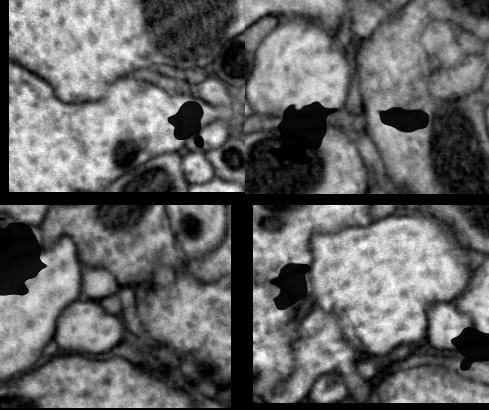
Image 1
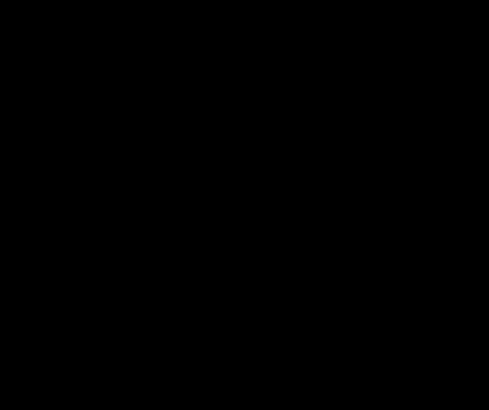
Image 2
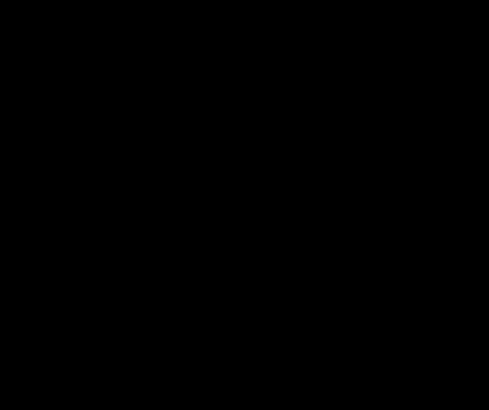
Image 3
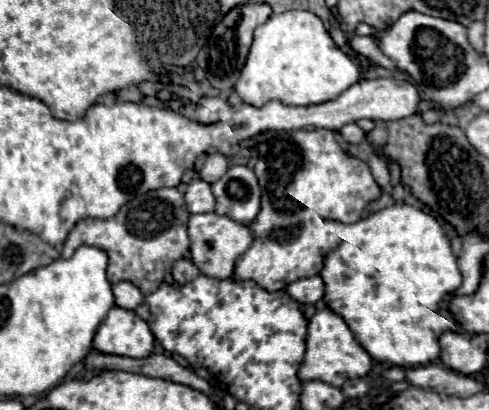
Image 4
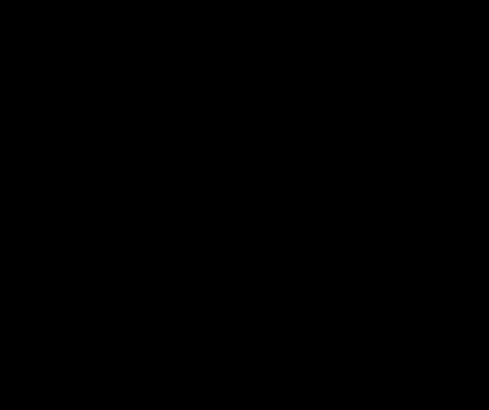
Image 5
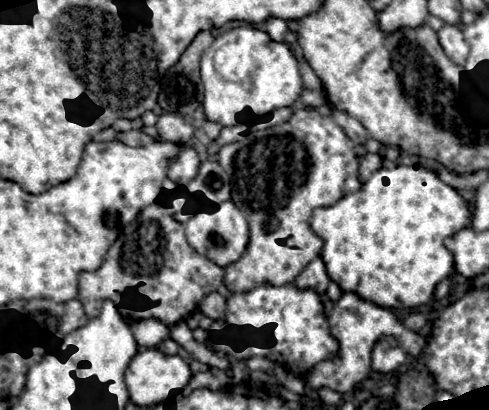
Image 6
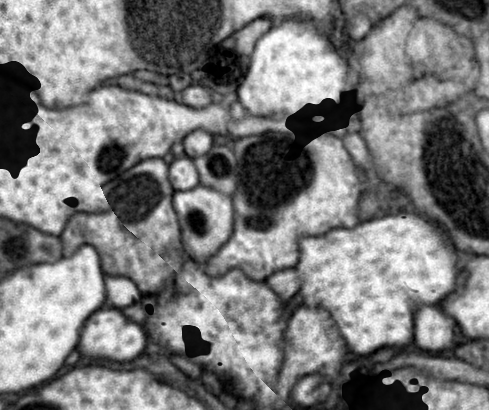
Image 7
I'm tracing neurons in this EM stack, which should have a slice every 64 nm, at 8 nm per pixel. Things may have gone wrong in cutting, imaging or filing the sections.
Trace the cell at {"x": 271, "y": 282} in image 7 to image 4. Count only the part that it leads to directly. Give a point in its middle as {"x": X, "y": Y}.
{"x": 307, "y": 291}

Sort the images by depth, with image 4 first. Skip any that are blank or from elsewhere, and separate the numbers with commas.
4, 7, 1, 6

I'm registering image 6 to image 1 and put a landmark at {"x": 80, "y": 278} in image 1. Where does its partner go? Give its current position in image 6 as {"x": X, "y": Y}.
{"x": 133, "y": 331}

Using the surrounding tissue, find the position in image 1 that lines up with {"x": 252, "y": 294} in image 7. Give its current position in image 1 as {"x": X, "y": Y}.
{"x": 267, "y": 293}

